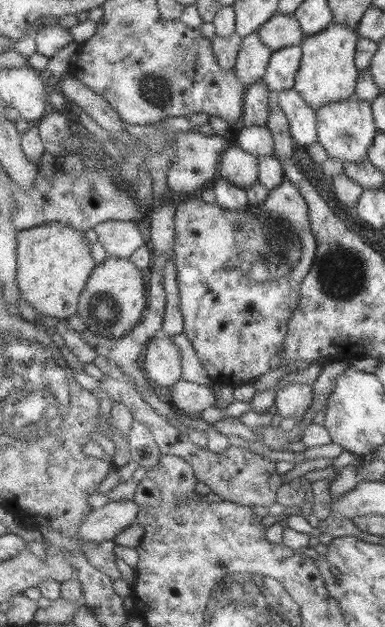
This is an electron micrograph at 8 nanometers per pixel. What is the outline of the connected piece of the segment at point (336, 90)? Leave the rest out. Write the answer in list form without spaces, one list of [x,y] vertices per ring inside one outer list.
[[[334,23],[327,30],[323,30],[323,33],[304,38],[300,45],[304,56],[294,89],[316,110],[329,103],[353,98],[358,90],[361,74],[356,65],[359,38],[358,30]]]

